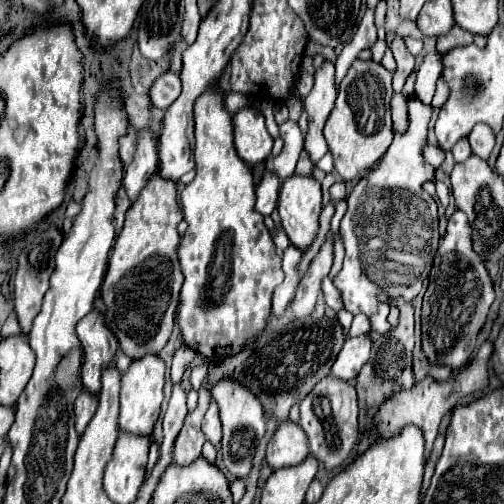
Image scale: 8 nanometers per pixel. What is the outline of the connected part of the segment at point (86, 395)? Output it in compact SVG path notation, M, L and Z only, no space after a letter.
M83 389L79 393L79 397L75 399L75 429L77 429L77 433L83 433L83 429L87 427L87 423L91 421L95 411L97 411L97 397Z

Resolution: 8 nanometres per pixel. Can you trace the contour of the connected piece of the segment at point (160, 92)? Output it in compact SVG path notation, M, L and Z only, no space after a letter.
M167 71L165 75L161 75L161 77L153 83L153 87L151 87L151 91L149 91L149 97L151 97L151 101L153 101L153 105L155 105L157 109L167 111L167 109L173 105L173 101L179 97L179 93L181 93L179 75L175 75L173 71Z

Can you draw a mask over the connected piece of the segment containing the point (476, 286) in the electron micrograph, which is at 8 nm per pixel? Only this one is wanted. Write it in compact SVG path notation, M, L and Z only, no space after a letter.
M455 211L447 221L447 233L439 243L431 267L429 287L423 297L421 347L427 361L435 367L443 365L451 367L453 371L463 369L473 355L477 333L485 323L493 301L495 301L493 281L481 257L477 257L477 253L473 251L471 227L465 219L465 213Z

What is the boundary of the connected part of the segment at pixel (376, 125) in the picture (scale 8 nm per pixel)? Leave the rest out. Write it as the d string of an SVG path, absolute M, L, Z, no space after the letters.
M355 59L339 85L335 109L329 115L323 129L329 153L333 155L335 161L335 171L343 181L351 181L363 175L365 171L373 169L389 149L393 139L389 111L391 97L393 97L391 73L381 63Z

